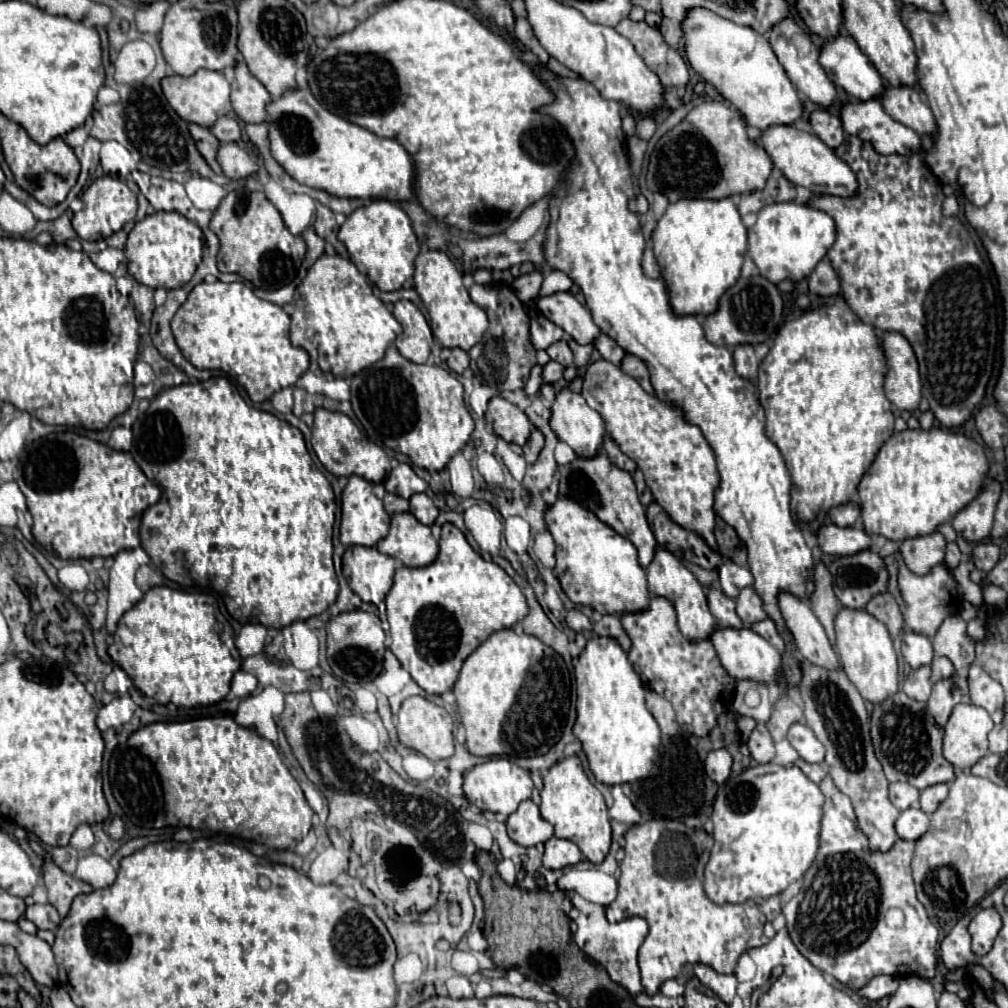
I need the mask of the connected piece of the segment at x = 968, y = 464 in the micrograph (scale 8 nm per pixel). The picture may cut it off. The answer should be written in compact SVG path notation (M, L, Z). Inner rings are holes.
M933 426L931 430L903 430L895 432L879 450L873 466L867 470L859 484L861 498L861 518L869 534L881 534L889 540L905 540L913 536L931 534L939 524L955 518L969 502L973 502L985 488L985 476L989 462L981 444L961 432L949 428Z

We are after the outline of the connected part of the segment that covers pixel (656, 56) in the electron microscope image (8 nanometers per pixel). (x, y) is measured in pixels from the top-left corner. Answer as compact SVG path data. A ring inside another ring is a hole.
M627 18L617 24L617 32L635 46L637 54L645 60L649 70L659 76L663 88L679 88L689 82L689 70L685 60L675 48L669 48L665 44L657 28Z

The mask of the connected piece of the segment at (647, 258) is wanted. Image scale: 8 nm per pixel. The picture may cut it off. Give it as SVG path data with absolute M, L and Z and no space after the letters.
M651 248L645 250L641 266L643 266L643 272L645 272L649 278L661 278L661 270L659 270L659 264L657 264L657 260L655 260Z

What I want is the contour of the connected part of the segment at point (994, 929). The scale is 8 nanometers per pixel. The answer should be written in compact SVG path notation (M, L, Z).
M993 908L979 910L979 914L971 920L968 927L972 938L972 950L977 956L983 956L991 950L1001 927L1001 917Z

